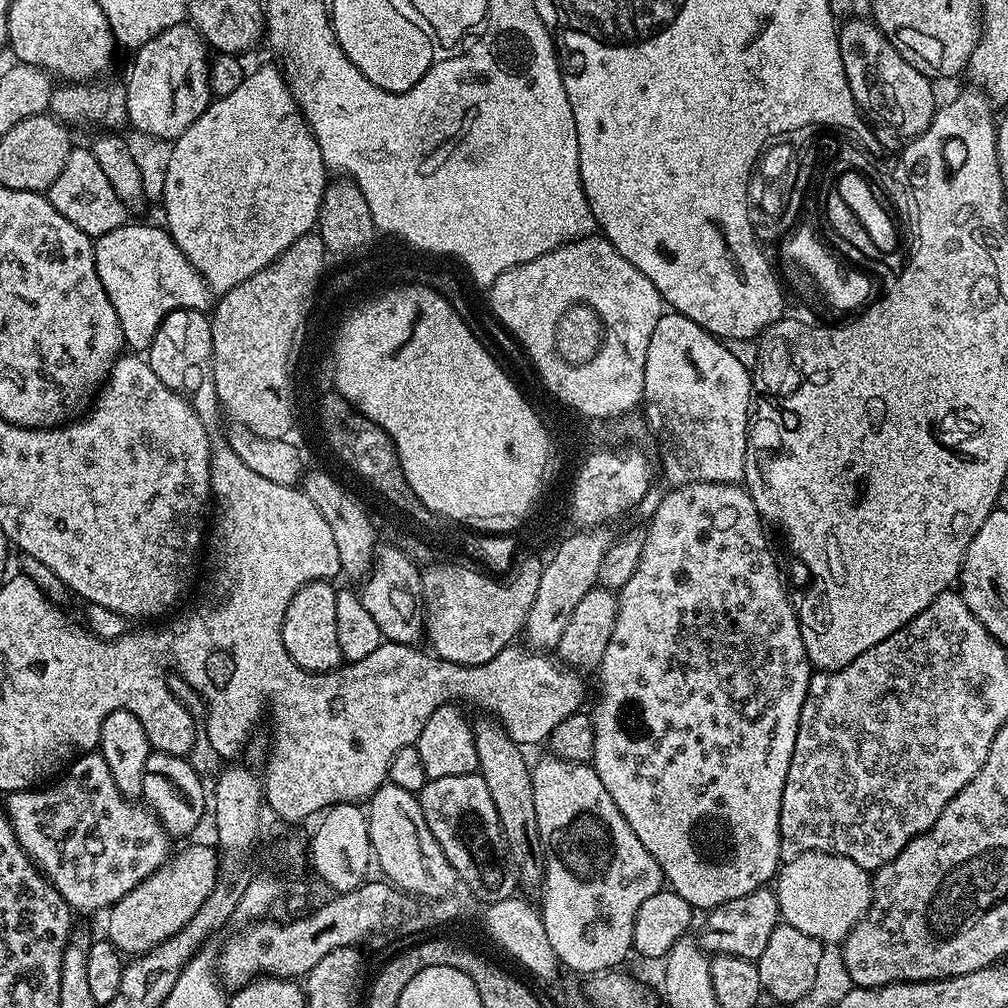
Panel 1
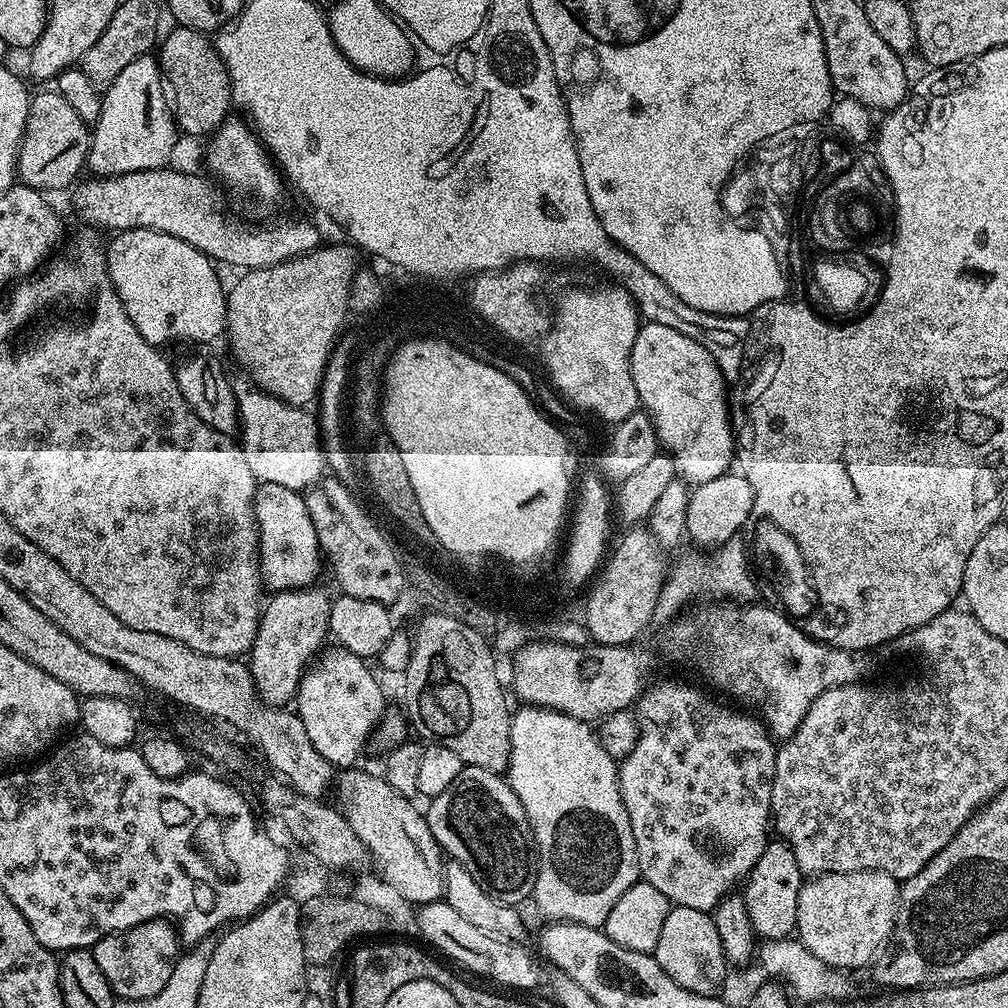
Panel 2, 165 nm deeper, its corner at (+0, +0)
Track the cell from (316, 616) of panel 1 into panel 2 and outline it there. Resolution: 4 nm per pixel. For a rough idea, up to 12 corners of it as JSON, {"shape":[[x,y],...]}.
{"shape":[[328,646],[294,711],[337,769],[355,765],[385,715],[361,657]]}

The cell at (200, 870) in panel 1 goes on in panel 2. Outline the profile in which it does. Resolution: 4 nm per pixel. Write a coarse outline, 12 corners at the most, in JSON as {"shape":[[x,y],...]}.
{"shape":[[163,919],[90,951],[113,997],[154,998],[182,944]]}

